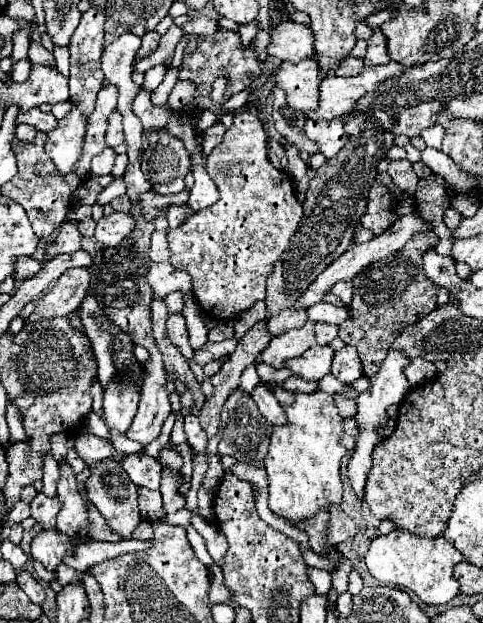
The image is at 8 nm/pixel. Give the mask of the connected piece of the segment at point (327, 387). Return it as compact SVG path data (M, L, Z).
M331 373L326 375L322 380L318 382L317 390L332 395L338 392L342 392L343 394L346 394L348 398L356 398L358 396L357 391L355 391L351 386L343 385Z

